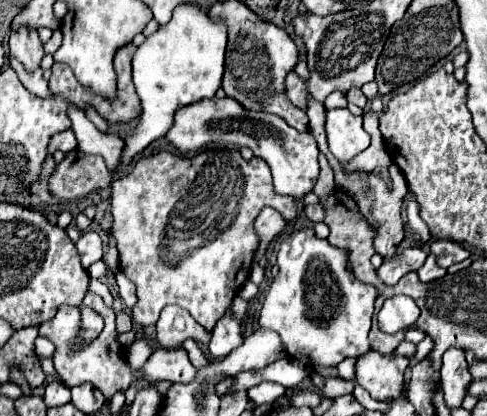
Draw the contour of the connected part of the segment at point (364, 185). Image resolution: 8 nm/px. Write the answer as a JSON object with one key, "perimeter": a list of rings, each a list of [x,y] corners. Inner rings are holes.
{"perimeter":[[[327,154],[327,160],[335,172],[335,186],[339,190],[343,190],[349,198],[353,198],[359,206],[361,216],[367,220],[369,228],[375,228],[375,238],[373,238],[373,248],[377,254],[381,254],[383,258],[391,258],[397,252],[399,242],[403,240],[403,220],[401,220],[401,204],[403,204],[403,196],[407,194],[407,184],[405,178],[401,176],[399,168],[395,164],[391,164],[389,172],[391,172],[391,180],[393,180],[393,190],[387,188],[387,184],[373,172],[345,172],[343,162],[339,162],[333,154]]]}

